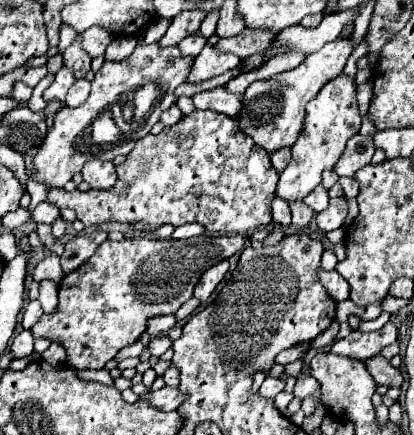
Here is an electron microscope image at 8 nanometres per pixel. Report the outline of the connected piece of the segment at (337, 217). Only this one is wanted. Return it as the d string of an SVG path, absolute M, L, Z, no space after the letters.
M344 196L330 198L330 206L316 216L316 224L322 232L330 232L344 226L346 214L348 214L348 200Z

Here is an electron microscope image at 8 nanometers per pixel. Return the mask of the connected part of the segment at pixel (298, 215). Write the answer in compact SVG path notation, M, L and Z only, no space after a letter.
M296 202L296 204L290 204L290 210L292 210L292 226L294 228L304 228L308 226L308 222L312 220L314 212L312 208L308 208L304 202Z

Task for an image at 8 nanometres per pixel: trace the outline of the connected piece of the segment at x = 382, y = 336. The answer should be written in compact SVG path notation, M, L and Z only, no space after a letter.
M392 322L384 324L380 330L370 332L370 334L362 334L358 330L354 330L348 338L334 342L330 352L338 354L338 356L368 360L368 358L380 354L382 348L394 344L396 336L398 336L398 332L396 332L396 326Z

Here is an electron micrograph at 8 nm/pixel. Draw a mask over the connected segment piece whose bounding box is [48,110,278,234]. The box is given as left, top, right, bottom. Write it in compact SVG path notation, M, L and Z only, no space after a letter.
M194 110L160 134L136 140L126 162L118 166L118 180L110 190L50 190L48 202L60 210L74 210L86 226L116 220L148 224L138 230L154 230L162 224L200 222L208 232L244 234L272 222L270 202L276 184L278 172L272 168L270 156L236 128L234 118Z

